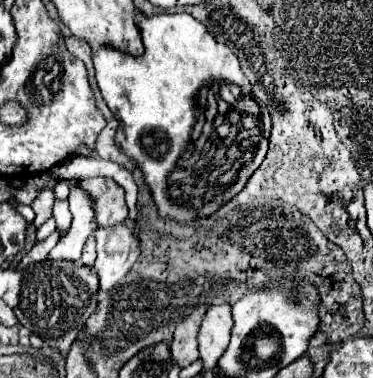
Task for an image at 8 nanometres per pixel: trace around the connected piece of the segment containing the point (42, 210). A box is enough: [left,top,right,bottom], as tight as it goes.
[32,190,54,228]

